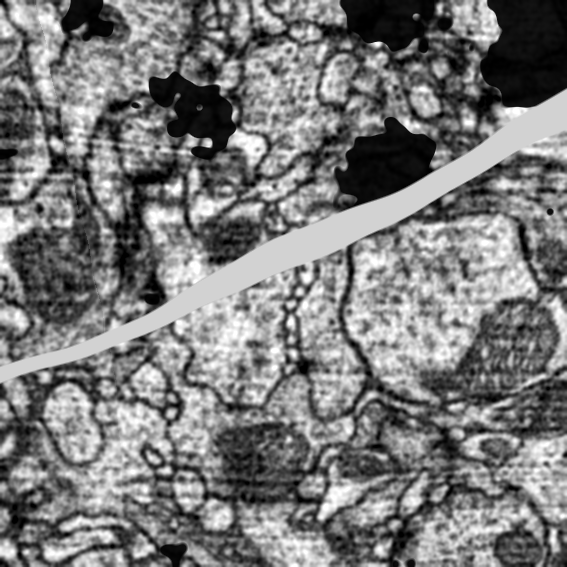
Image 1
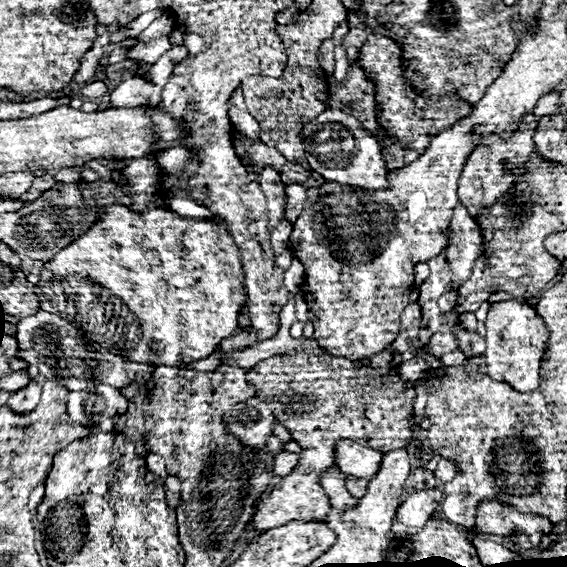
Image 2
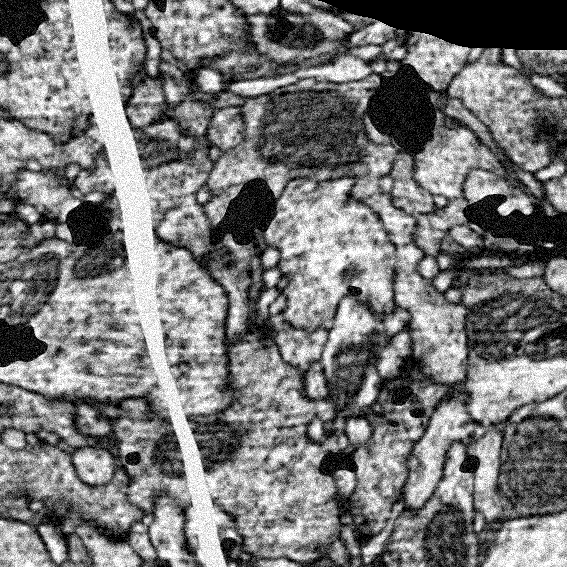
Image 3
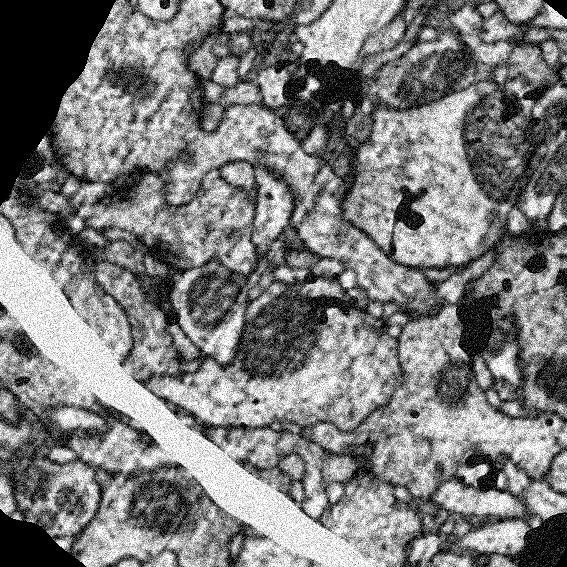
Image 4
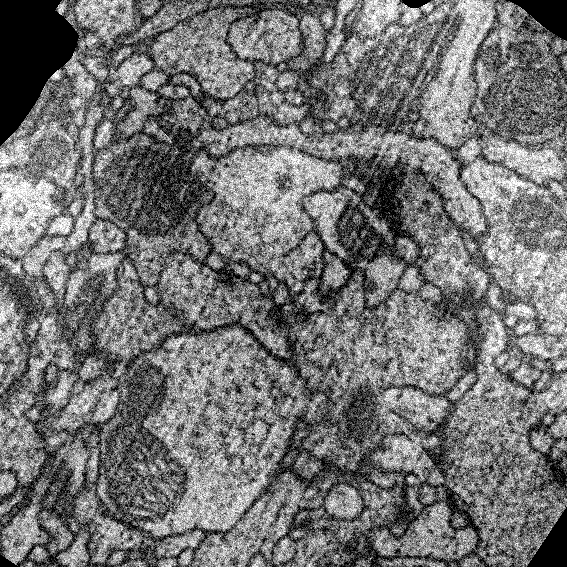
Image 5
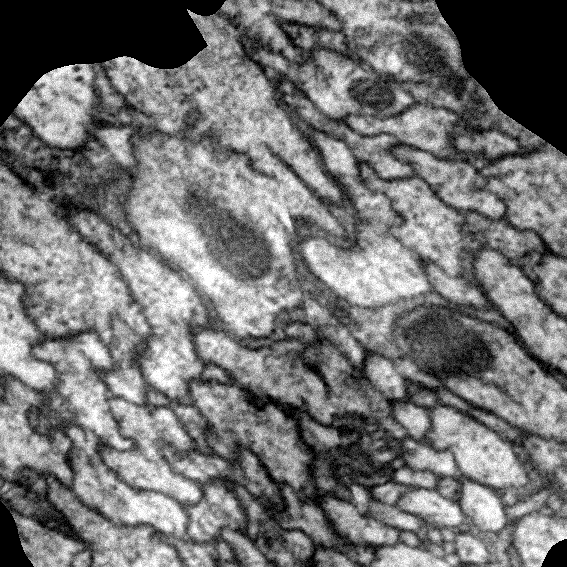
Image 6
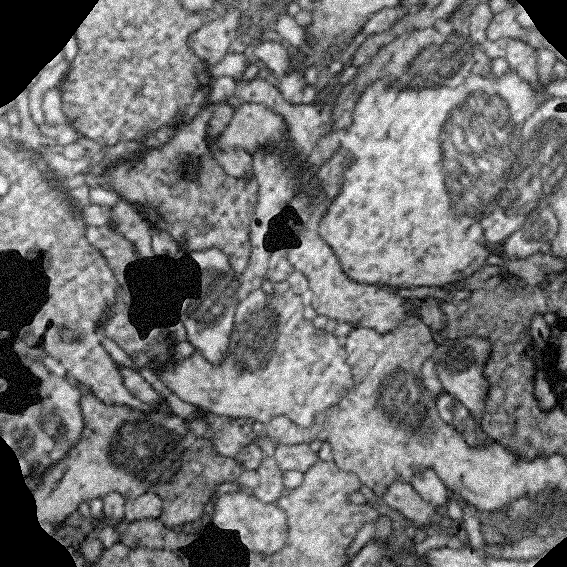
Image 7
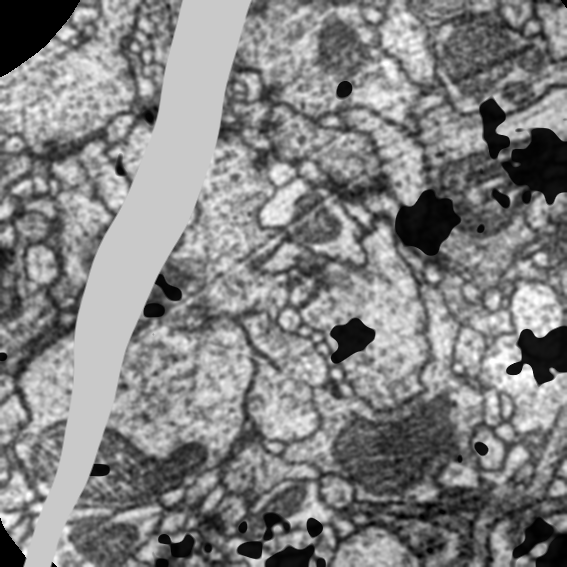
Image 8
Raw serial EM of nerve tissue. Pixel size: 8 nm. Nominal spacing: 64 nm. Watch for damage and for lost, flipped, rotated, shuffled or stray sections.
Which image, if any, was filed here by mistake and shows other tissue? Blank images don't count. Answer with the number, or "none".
6

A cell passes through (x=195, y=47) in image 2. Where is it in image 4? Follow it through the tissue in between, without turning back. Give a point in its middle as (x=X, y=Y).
(x=211, y=118)

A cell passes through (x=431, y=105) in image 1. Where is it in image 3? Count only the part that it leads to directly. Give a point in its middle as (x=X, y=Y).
(x=94, y=465)

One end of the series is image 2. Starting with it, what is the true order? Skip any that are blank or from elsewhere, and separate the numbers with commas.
2, 4, 7, 1, 8, 5, 3

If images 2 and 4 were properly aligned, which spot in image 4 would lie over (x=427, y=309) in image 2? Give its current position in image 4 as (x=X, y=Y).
(x=310, y=445)

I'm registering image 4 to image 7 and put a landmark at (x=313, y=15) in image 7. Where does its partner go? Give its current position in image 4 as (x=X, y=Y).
(x=309, y=40)

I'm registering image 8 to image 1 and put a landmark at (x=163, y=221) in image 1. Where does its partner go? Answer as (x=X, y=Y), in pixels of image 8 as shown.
(x=376, y=229)

